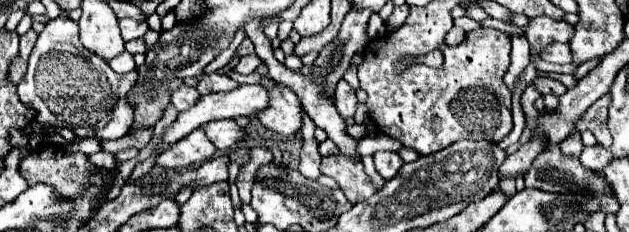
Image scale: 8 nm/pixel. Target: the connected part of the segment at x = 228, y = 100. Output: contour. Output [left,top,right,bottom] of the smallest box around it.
[129,83,269,181]

